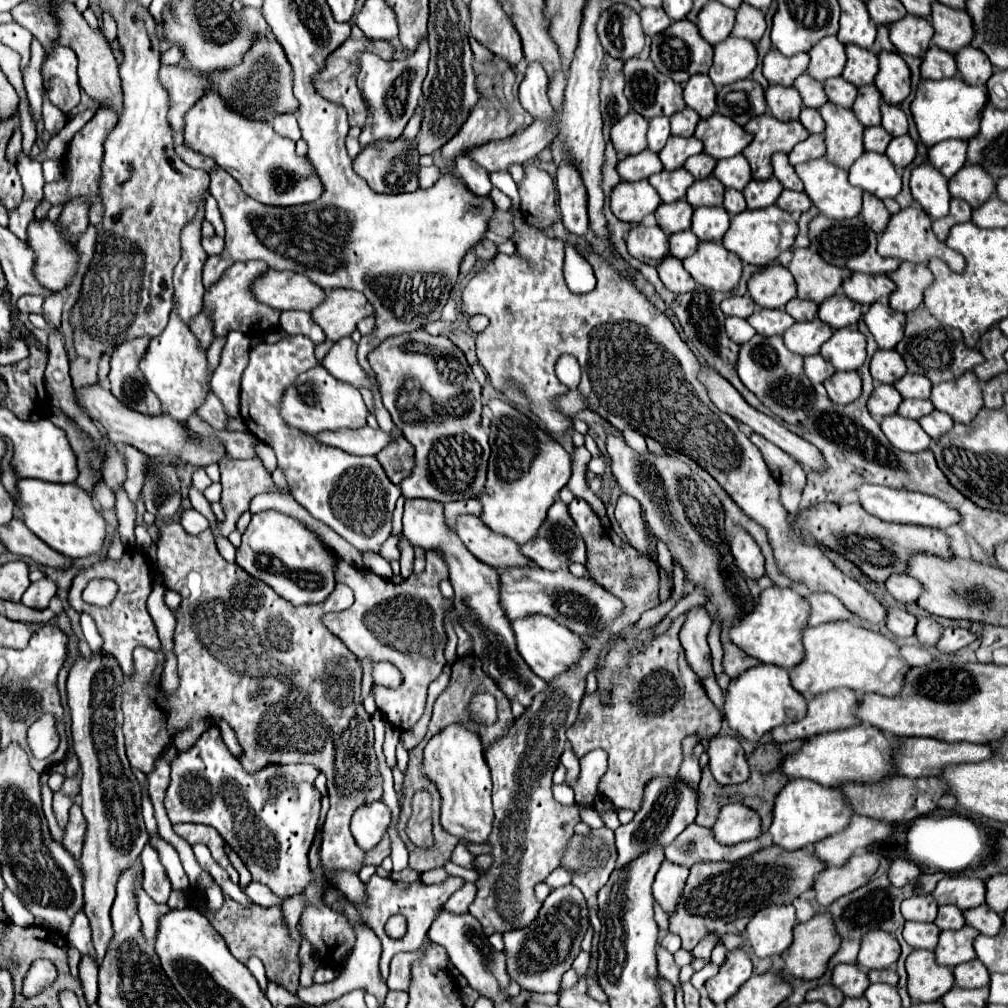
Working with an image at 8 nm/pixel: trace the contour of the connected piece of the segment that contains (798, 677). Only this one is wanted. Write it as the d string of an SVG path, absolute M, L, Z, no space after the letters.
M847 620L823 622L803 630L803 660L789 670L791 686L805 698L817 696L833 688L849 688L859 694L875 692L881 696L895 696L901 690L901 680L909 666L899 656L899 648L889 638L853 626Z

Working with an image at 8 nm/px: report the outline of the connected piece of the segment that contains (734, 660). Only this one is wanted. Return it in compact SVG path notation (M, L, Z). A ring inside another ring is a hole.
M723 642L723 672L733 678L741 672L749 670L751 666L757 666L759 662L755 658L749 658L741 648L737 648L733 642Z

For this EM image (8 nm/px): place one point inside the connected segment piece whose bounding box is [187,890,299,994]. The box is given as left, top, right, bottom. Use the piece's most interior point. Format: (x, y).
(255, 931)

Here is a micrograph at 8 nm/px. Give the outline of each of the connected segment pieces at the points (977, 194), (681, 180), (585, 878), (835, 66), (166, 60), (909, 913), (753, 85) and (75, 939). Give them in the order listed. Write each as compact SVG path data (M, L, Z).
M967 164L949 180L949 192L977 208L995 192L995 180L977 164Z
M677 168L673 172L663 170L659 174L653 174L649 182L659 192L663 202L677 202L685 198L685 192L695 182L695 178L685 168Z
M599 828L589 836L573 834L561 866L573 870L573 884L587 900L595 898L609 880L617 860L613 830Z
M825 36L809 52L811 62L807 74L819 82L825 82L831 76L841 76L845 66L845 46L835 36Z
M173 46L161 56L161 64L177 64L183 59L183 52L179 46Z
M911 896L903 900L901 914L905 920L917 920L917 922L933 922L937 918L937 902L929 896Z
M745 78L723 86L717 92L717 112L733 118L739 126L745 126L753 116L765 114L767 102L761 84Z
M83 910L75 914L75 920L73 920L73 924L71 924L71 928L69 928L69 932L67 932L65 938L81 954L83 952L89 952L89 956L93 956L93 944L89 940L89 920L85 918L85 912Z

